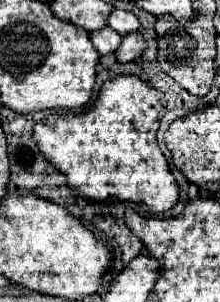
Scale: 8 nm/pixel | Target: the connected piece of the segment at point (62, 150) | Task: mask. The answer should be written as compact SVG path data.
M119 75L111 81L105 81L95 101L93 109L79 115L49 115L41 119L33 137L39 145L43 157L65 175L67 185L83 199L89 201L133 201L145 203L155 213L169 211L179 201L179 185L169 169L165 155L161 153L155 133L159 129L159 119L163 115L163 105L159 101L159 91L149 87L135 75Z

